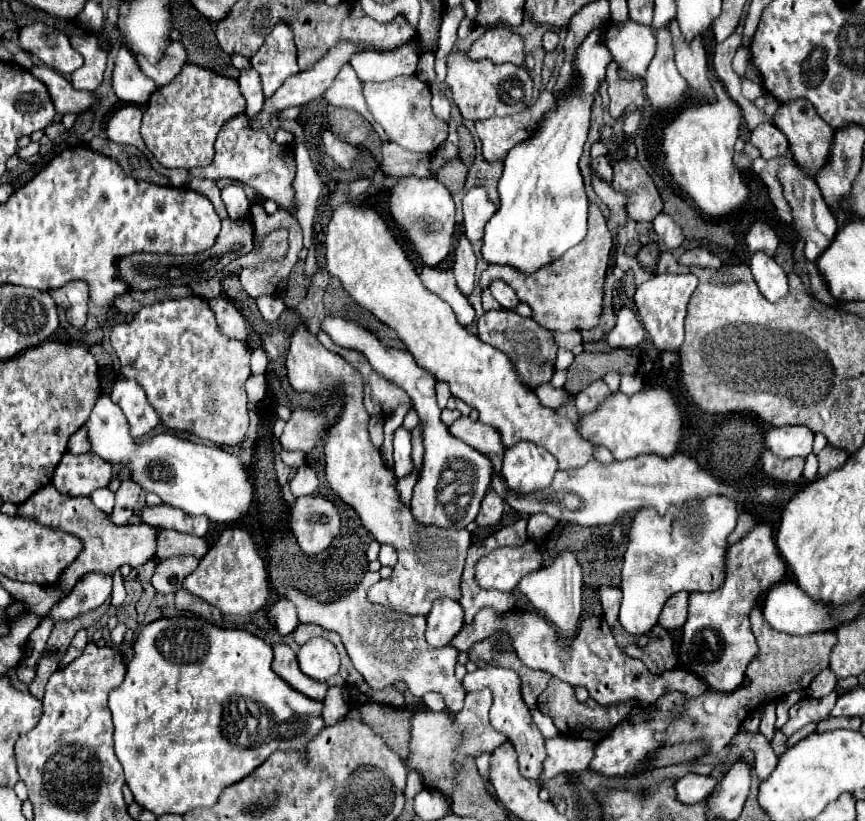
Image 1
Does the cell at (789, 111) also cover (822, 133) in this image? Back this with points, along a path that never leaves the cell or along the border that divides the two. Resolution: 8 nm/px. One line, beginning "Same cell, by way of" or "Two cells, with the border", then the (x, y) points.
Same cell, by way of (804, 123)

